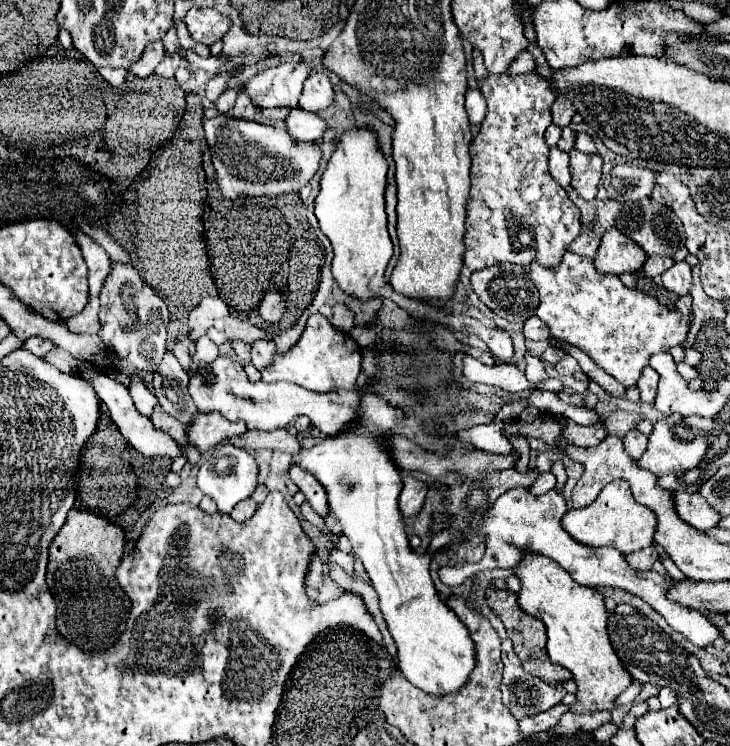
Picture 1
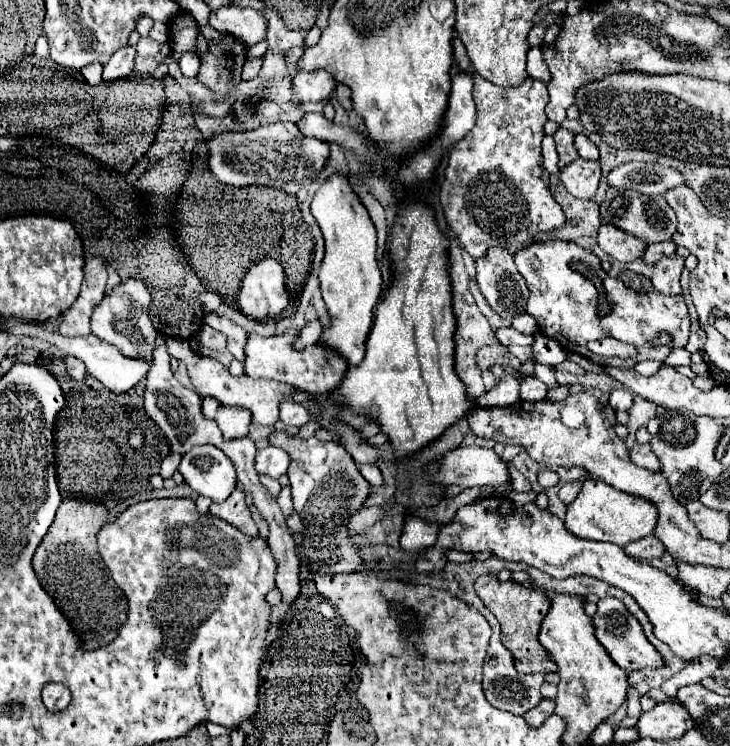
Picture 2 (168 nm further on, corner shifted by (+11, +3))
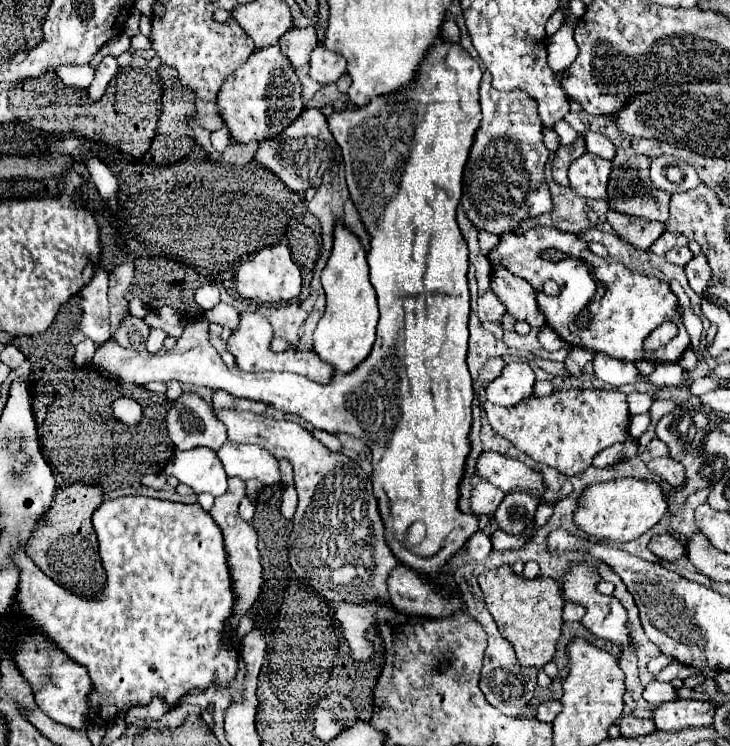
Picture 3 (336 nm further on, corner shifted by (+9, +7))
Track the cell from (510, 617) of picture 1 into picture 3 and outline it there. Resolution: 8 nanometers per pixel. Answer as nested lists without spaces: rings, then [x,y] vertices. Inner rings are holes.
[[[503,564],[495,570],[487,570],[479,576],[479,586],[485,594],[485,604],[497,622],[499,632],[507,638],[521,662],[521,666],[543,668],[553,660],[555,644],[561,636],[559,628],[563,624],[561,612],[565,606],[565,598],[561,596],[561,588],[553,578],[523,578],[517,576],[509,564]]]

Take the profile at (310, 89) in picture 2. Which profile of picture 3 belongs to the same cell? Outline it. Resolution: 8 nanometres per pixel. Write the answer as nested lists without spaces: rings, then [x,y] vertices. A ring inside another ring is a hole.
[[[321,44],[311,52],[311,78],[321,84],[337,82],[337,78],[345,72],[347,62],[343,56],[323,48]]]

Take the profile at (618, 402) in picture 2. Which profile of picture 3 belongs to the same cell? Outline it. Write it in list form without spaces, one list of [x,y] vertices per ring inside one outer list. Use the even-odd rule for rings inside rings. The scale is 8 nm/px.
[[[633,392],[627,396],[629,402],[629,412],[631,414],[647,414],[651,404],[653,404],[653,396],[651,394],[641,394],[641,392]]]

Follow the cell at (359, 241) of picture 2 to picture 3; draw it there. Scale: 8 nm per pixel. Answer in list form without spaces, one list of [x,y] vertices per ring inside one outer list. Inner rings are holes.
[[[339,224],[335,228],[335,244],[331,258],[321,274],[321,284],[327,294],[327,308],[313,334],[313,350],[321,360],[333,366],[335,372],[351,372],[371,352],[375,342],[375,326],[379,320],[375,290],[369,282],[369,266],[359,240]]]

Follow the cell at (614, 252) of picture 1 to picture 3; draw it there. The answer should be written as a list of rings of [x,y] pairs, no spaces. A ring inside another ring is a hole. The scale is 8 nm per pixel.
[[[609,210],[607,214],[611,226],[615,228],[615,232],[631,246],[635,246],[637,250],[647,250],[665,230],[665,224],[659,222],[651,222],[651,220],[639,220],[635,216],[627,216],[615,210]]]

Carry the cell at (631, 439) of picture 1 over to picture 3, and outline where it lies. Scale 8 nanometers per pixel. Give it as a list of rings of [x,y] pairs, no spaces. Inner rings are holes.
[[[655,458],[649,464],[649,470],[653,470],[655,474],[659,474],[663,480],[667,480],[673,488],[679,488],[685,484],[687,476],[685,476],[685,468],[675,462],[673,458]]]

